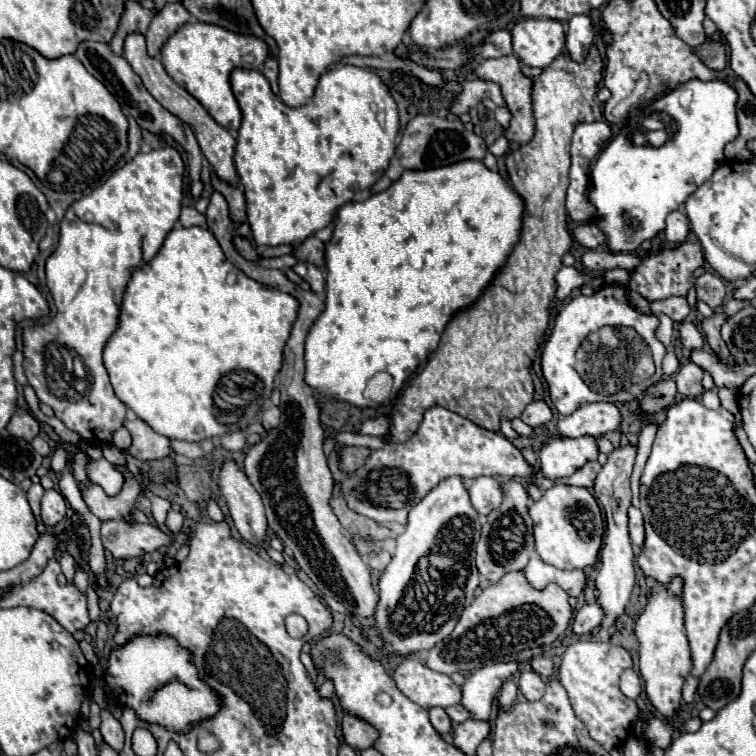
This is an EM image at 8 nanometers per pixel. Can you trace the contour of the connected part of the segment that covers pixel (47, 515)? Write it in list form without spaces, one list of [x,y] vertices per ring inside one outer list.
[[[48,489],[42,495],[42,521],[44,525],[56,525],[64,519],[64,501],[60,491]]]

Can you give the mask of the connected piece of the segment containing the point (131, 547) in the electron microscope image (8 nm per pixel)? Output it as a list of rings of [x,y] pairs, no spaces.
[[[124,519],[104,521],[100,529],[102,545],[116,559],[132,559],[142,557],[146,553],[154,553],[160,547],[172,545],[172,535],[164,533],[156,525],[144,523],[128,523]]]

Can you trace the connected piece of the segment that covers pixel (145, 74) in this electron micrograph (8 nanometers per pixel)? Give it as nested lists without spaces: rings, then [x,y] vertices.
[[[128,33],[128,35],[126,35],[126,39],[124,39],[124,57],[126,57],[128,63],[132,65],[132,69],[142,77],[144,87],[152,93],[152,97],[154,97],[164,109],[168,109],[172,115],[176,115],[178,119],[182,119],[186,125],[192,127],[192,131],[194,131],[194,135],[196,135],[196,139],[198,139],[198,143],[200,143],[200,149],[202,149],[204,157],[208,159],[208,163],[212,165],[214,173],[216,173],[220,179],[224,179],[226,183],[238,185],[238,175],[236,175],[234,159],[232,159],[232,157],[234,157],[234,145],[236,145],[234,137],[232,137],[222,125],[218,125],[218,123],[208,115],[208,111],[206,111],[184,87],[180,87],[180,85],[176,85],[176,83],[172,81],[172,77],[164,71],[162,63],[160,63],[156,57],[150,57],[150,55],[148,55],[148,51],[146,51],[146,39],[144,39],[142,33]]]

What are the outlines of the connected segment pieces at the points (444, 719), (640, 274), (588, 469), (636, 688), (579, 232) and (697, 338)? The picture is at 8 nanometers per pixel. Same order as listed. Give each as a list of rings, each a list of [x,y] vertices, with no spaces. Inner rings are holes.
[[[432,707],[428,713],[430,713],[430,723],[432,723],[432,727],[434,727],[440,735],[446,735],[446,733],[452,731],[452,721],[450,721],[450,717],[446,715],[446,711],[444,711],[442,707]]]
[[[690,233],[688,241],[684,241],[678,249],[664,249],[658,255],[646,257],[630,275],[630,283],[628,287],[634,289],[636,293],[640,293],[642,297],[646,297],[648,301],[662,301],[668,299],[672,295],[686,295],[690,287],[694,287],[694,277],[692,271],[696,267],[702,267],[704,263],[704,255],[700,249],[700,243],[696,241],[694,233]]]
[[[588,461],[582,469],[578,469],[572,477],[566,477],[566,479],[560,479],[558,483],[568,483],[568,485],[576,485],[576,487],[586,487],[586,489],[592,489],[594,485],[594,477],[598,475],[598,471],[602,469],[602,465],[598,461]]]
[[[626,669],[620,677],[620,691],[630,697],[630,699],[636,699],[640,695],[640,679],[638,675],[632,671],[632,669]]]
[[[582,223],[582,225],[578,225],[578,227],[572,231],[572,237],[574,237],[580,245],[584,245],[584,247],[588,247],[588,249],[596,249],[598,245],[604,245],[604,243],[606,243],[606,237],[600,233],[600,229],[598,229],[594,223]]]
[[[682,321],[680,323],[680,327],[678,327],[678,331],[680,331],[680,341],[682,341],[682,345],[686,347],[686,349],[700,349],[702,345],[704,345],[704,337],[702,337],[702,333],[694,327],[694,323],[690,323],[690,321]]]

